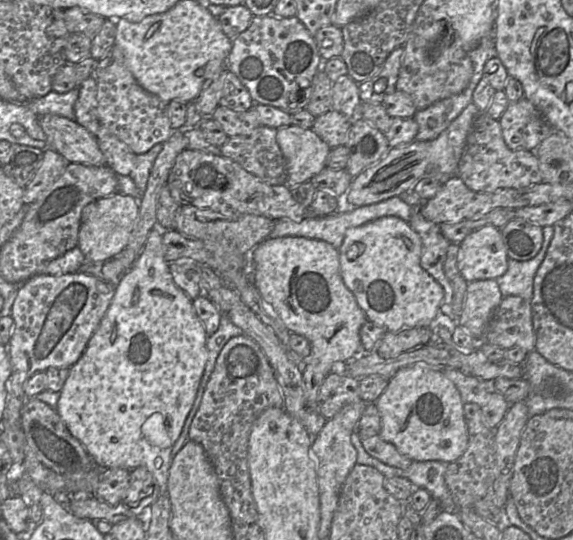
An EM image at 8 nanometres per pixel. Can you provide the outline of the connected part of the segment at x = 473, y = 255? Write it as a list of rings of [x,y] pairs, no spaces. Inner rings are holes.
[[[495,226],[472,230],[459,246],[458,269],[468,282],[501,277],[508,270],[507,260],[501,229]]]

